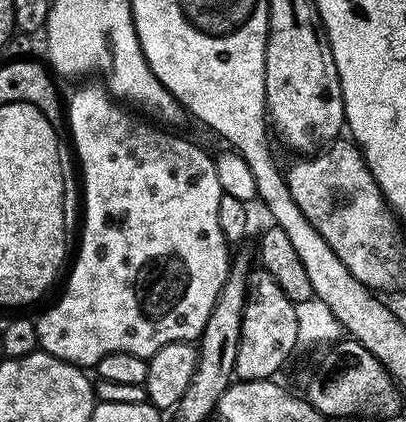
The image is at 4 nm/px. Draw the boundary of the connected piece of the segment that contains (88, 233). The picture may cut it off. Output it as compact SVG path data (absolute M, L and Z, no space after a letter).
M91 83L80 84L83 86L73 90L71 98L66 98L65 101L65 125L66 128L71 128L71 141L75 144L75 153L79 156L80 163L83 164L83 242L79 245L79 258L71 269L71 278L67 281L63 298L48 313L37 317L35 326L42 352L67 361L70 365L95 367L101 359L105 359L105 355L128 353L149 359L158 349L169 343L194 342L198 339L203 334L205 323L209 323L209 315L217 303L217 297L221 295L221 289L225 287L225 279L233 261L230 256L227 258L229 242L225 235L221 235L221 223L217 223L217 203L221 203L224 191L221 183L217 183L212 154L207 154L201 146L194 145L183 137L174 137L171 134L174 132L128 111L112 98L102 84L87 84Z

